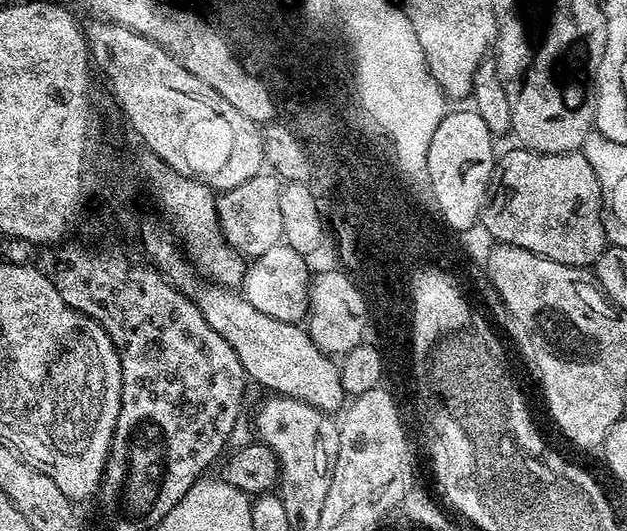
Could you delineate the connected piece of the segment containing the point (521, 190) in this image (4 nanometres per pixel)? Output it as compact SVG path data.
M522 145L516 148L516 151L507 151L504 155L502 152L496 158L489 198L481 216L481 227L492 235L495 243L517 245L561 265L590 268L609 246L603 224L603 190L597 181L597 173L593 173L593 165L589 165L582 150L545 153L527 150Z

